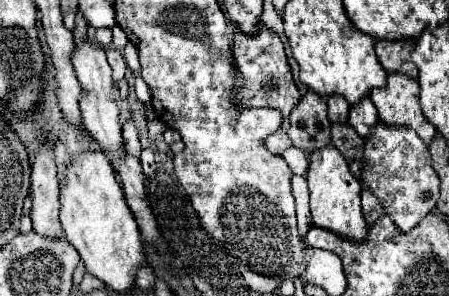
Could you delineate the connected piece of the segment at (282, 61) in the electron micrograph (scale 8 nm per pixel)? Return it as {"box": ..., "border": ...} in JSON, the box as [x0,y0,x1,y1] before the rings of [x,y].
{"box":[233,26,301,156],"border":[[[259,26],[257,34],[245,34],[241,30],[233,32],[233,56],[235,56],[235,68],[237,68],[237,76],[241,80],[241,86],[237,88],[235,94],[235,104],[237,108],[277,108],[283,114],[283,126],[279,128],[279,132],[267,136],[263,140],[263,146],[273,152],[275,156],[281,156],[289,146],[291,140],[287,136],[287,128],[289,128],[289,114],[293,110],[293,106],[301,100],[301,94],[293,82],[291,76],[291,68],[289,62],[285,58],[285,48],[281,38],[269,30],[267,26]]]}

